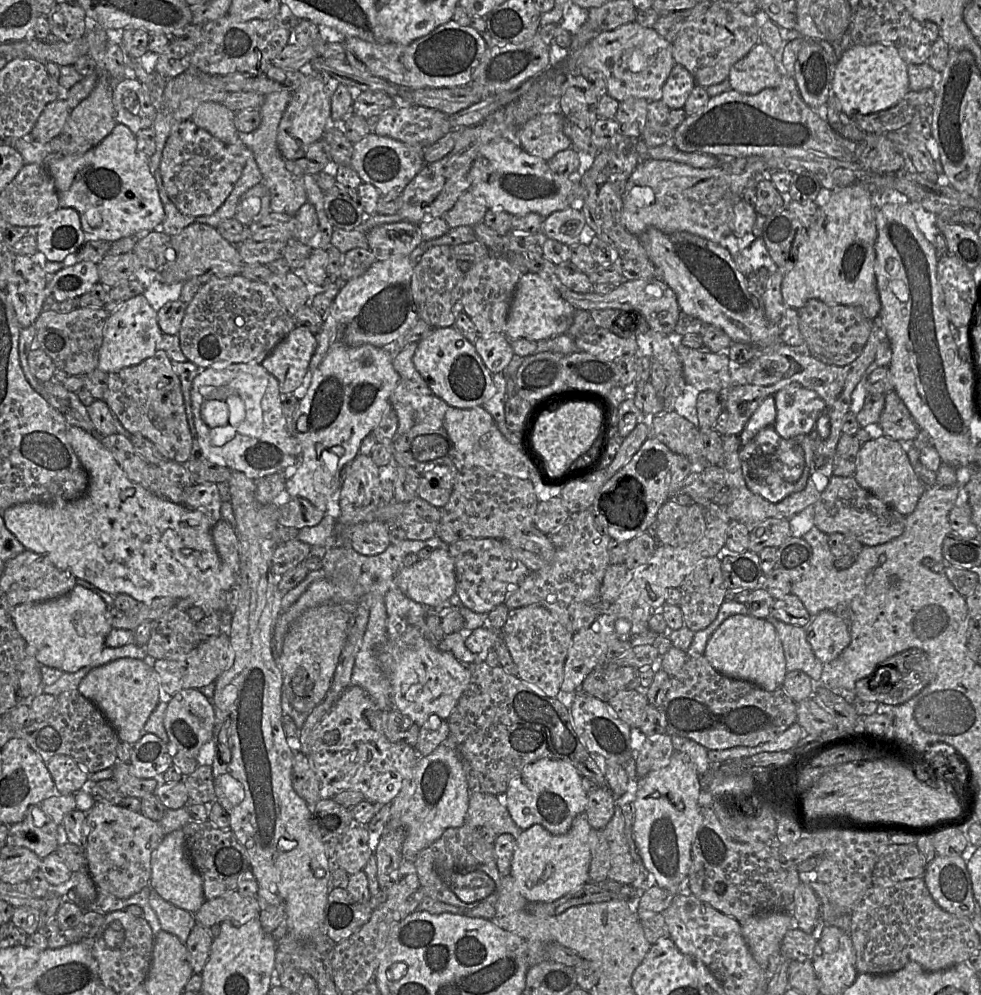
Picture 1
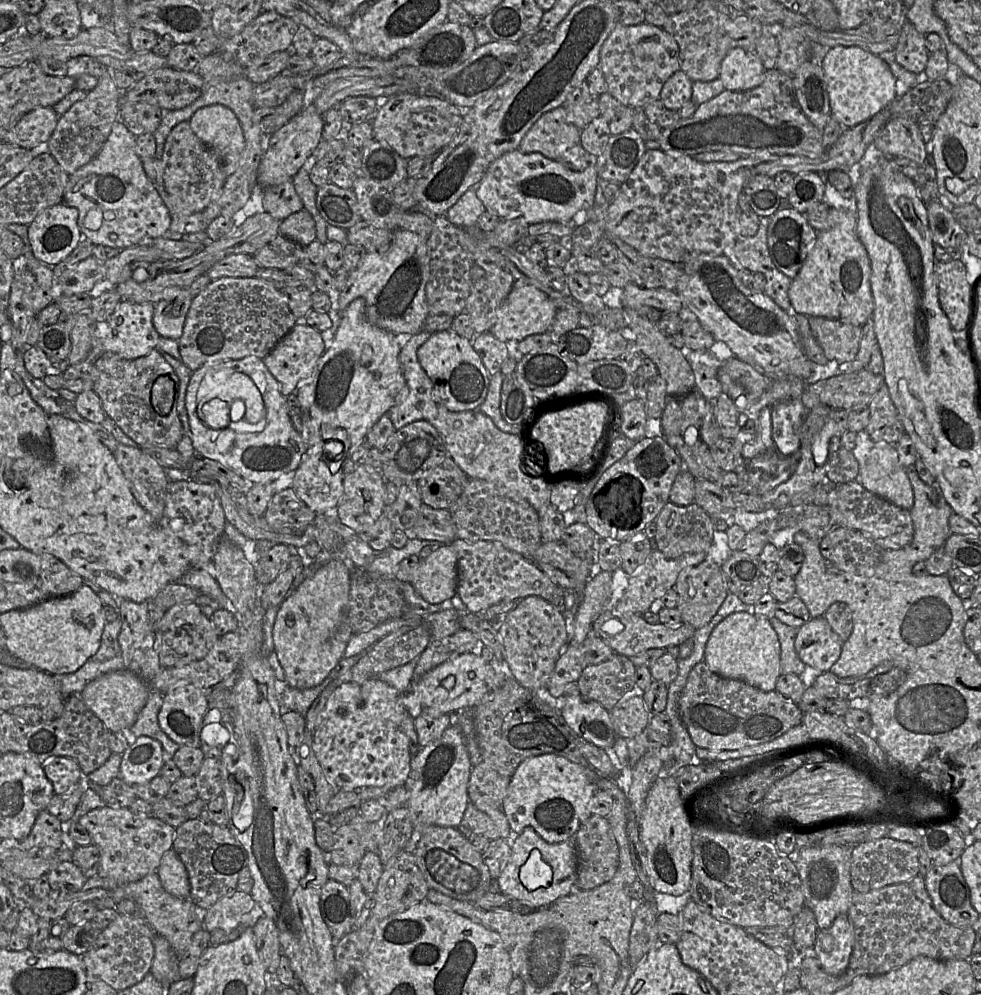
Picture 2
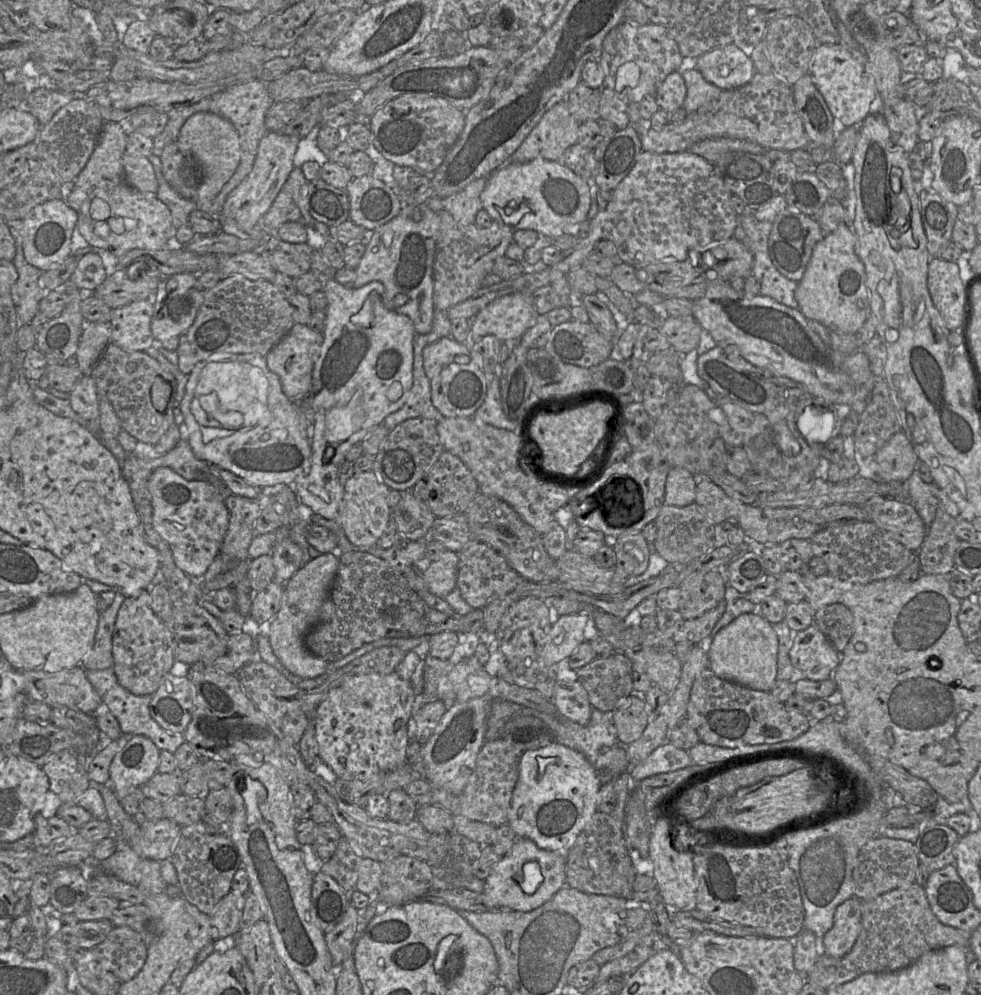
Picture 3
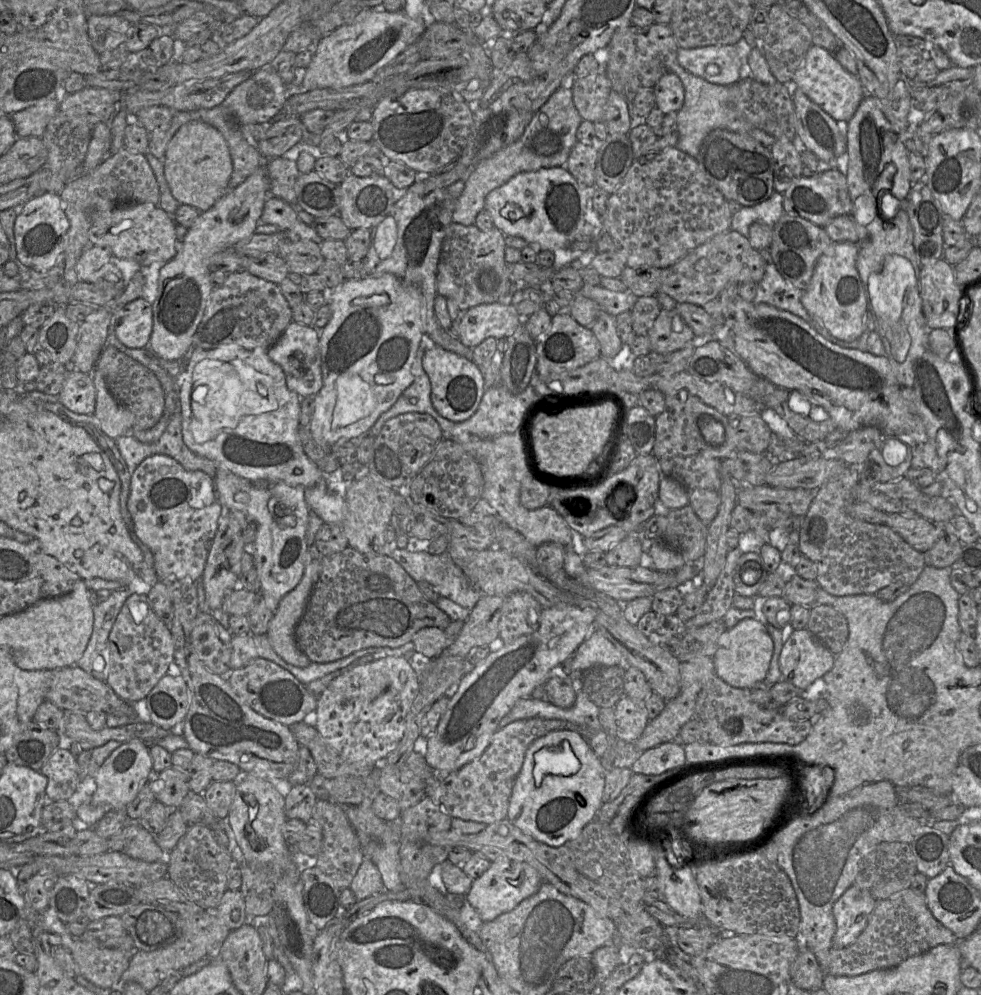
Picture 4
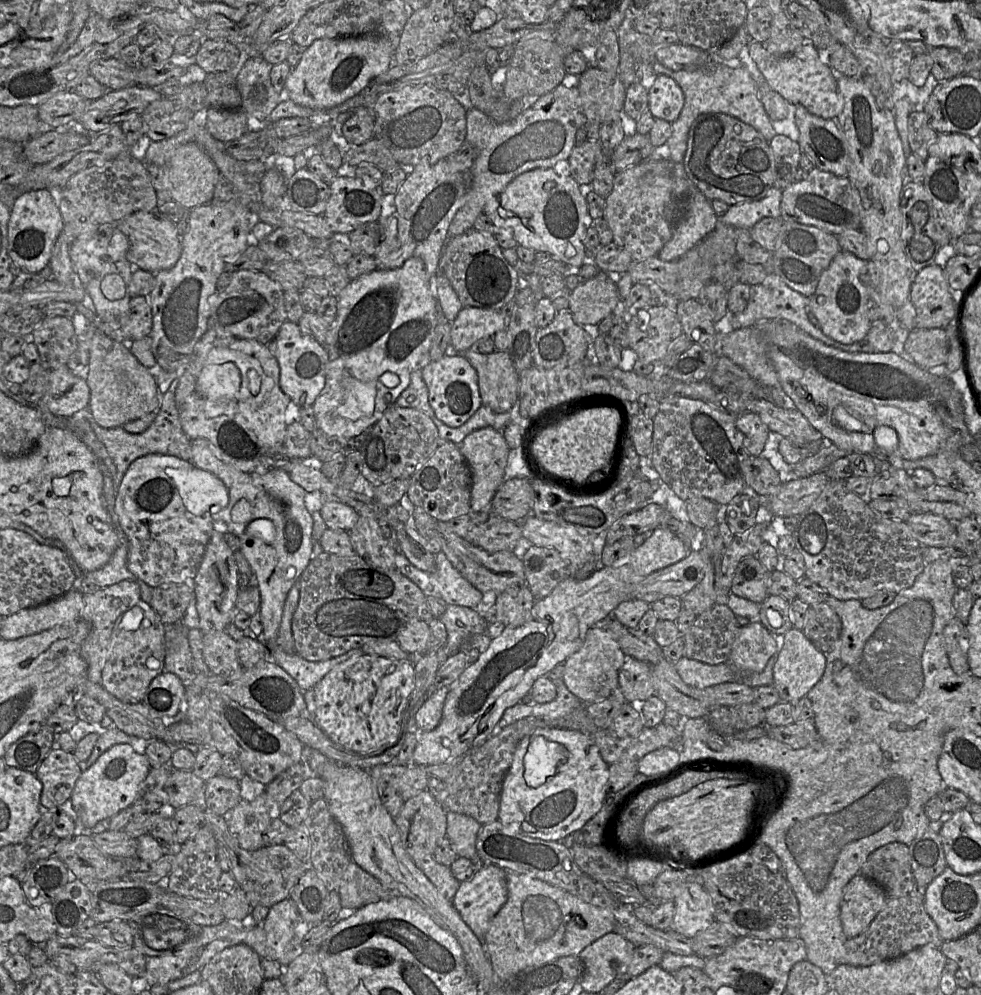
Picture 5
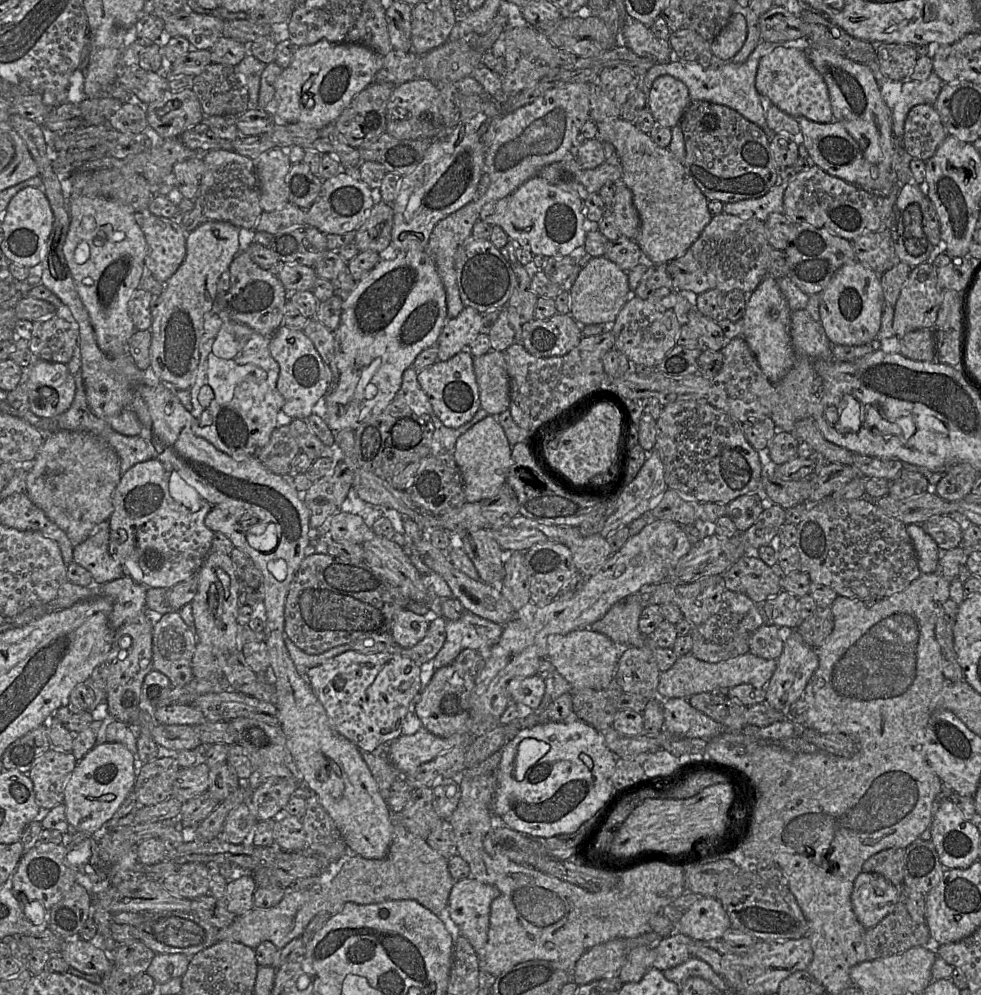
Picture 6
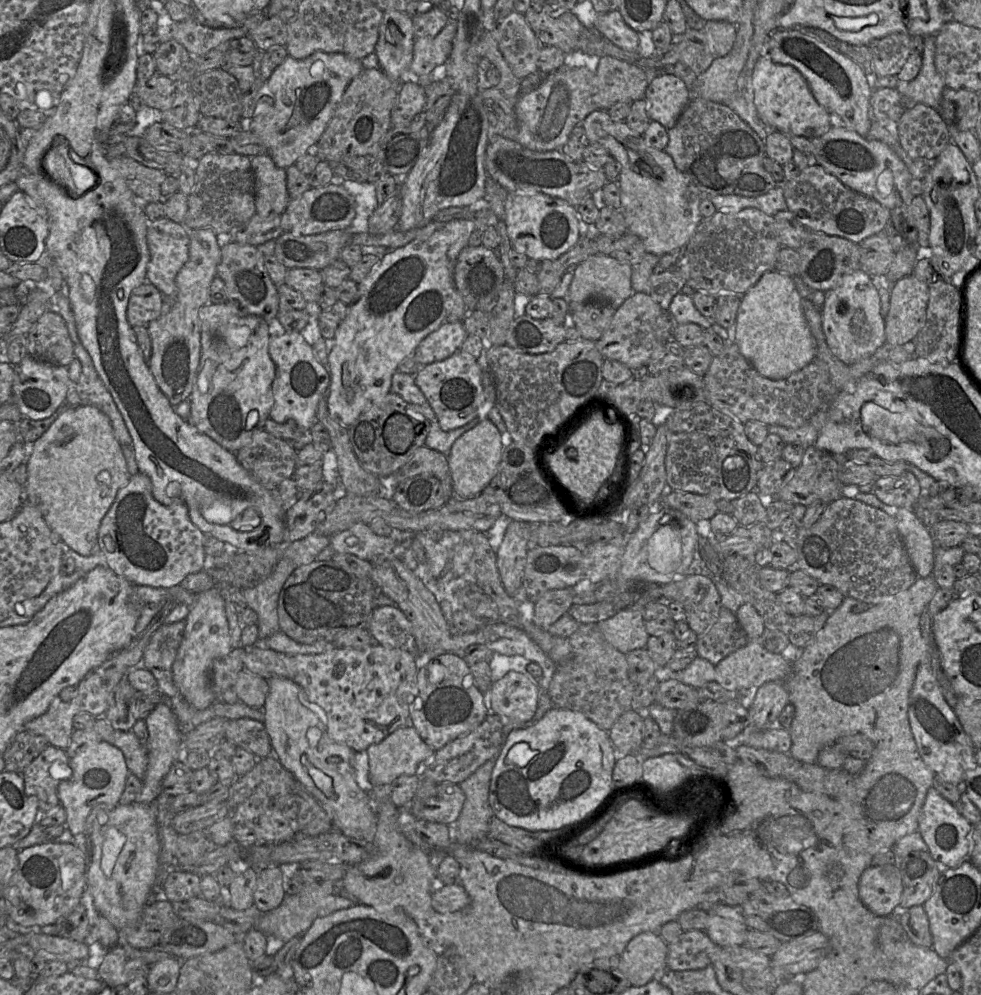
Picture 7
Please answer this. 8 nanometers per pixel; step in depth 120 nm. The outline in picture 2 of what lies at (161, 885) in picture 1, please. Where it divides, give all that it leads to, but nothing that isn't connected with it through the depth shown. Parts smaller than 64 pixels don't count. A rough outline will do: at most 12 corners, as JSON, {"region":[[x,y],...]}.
{"region":[[173,848],[156,873],[168,893],[189,899],[188,872]]}

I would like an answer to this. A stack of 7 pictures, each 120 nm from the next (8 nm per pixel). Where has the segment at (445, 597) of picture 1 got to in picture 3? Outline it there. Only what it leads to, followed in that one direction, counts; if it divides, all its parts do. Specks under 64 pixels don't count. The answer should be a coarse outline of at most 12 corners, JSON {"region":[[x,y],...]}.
{"region":[[446,549],[424,577],[432,594],[444,598],[456,587],[457,552]]}

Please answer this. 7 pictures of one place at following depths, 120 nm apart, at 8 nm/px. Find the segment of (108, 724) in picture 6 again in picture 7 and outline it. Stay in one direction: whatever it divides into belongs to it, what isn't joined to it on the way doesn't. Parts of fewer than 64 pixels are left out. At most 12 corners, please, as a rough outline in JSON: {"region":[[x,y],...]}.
{"region":[[132,731],[103,739],[122,751],[128,771],[143,782],[148,750]]}

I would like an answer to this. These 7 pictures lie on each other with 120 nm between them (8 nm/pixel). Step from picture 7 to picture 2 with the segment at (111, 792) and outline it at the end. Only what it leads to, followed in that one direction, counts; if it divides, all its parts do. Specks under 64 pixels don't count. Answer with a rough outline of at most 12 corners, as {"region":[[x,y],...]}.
{"region":[[139,736],[122,754],[119,777],[130,786],[161,774],[158,740]]}

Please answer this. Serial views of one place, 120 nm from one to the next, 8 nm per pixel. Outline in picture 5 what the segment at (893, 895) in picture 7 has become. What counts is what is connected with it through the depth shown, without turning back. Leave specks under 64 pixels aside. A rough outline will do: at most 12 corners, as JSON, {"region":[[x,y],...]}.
{"region":[[856,874],[844,887],[840,920],[844,935],[863,933],[888,896]]}

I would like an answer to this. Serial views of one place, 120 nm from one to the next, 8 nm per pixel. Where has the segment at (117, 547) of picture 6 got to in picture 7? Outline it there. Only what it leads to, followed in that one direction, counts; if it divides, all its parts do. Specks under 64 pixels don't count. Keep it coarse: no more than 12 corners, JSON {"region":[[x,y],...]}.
{"region":[[138,472],[98,532],[107,567],[170,589],[201,571],[204,535]]}

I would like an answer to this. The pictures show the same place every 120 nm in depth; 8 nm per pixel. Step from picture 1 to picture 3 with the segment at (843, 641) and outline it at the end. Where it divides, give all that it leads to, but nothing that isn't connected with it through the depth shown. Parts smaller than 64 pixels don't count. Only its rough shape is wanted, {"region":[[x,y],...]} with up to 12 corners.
{"region":[[812,624],[794,633],[789,657],[805,679],[833,675],[840,654]]}

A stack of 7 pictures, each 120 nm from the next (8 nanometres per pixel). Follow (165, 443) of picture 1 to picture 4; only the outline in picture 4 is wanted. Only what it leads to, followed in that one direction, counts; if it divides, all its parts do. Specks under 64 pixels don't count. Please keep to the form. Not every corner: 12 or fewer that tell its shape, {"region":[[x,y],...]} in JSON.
{"region":[[108,344],[94,369],[147,430],[164,412],[153,372]]}

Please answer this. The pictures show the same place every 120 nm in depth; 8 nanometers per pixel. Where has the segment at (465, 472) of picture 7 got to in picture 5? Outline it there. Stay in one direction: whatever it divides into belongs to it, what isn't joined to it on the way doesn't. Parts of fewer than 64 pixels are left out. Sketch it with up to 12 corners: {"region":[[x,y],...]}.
{"region":[[481,428],[459,449],[472,475],[470,508],[486,511],[505,480],[510,448]]}

